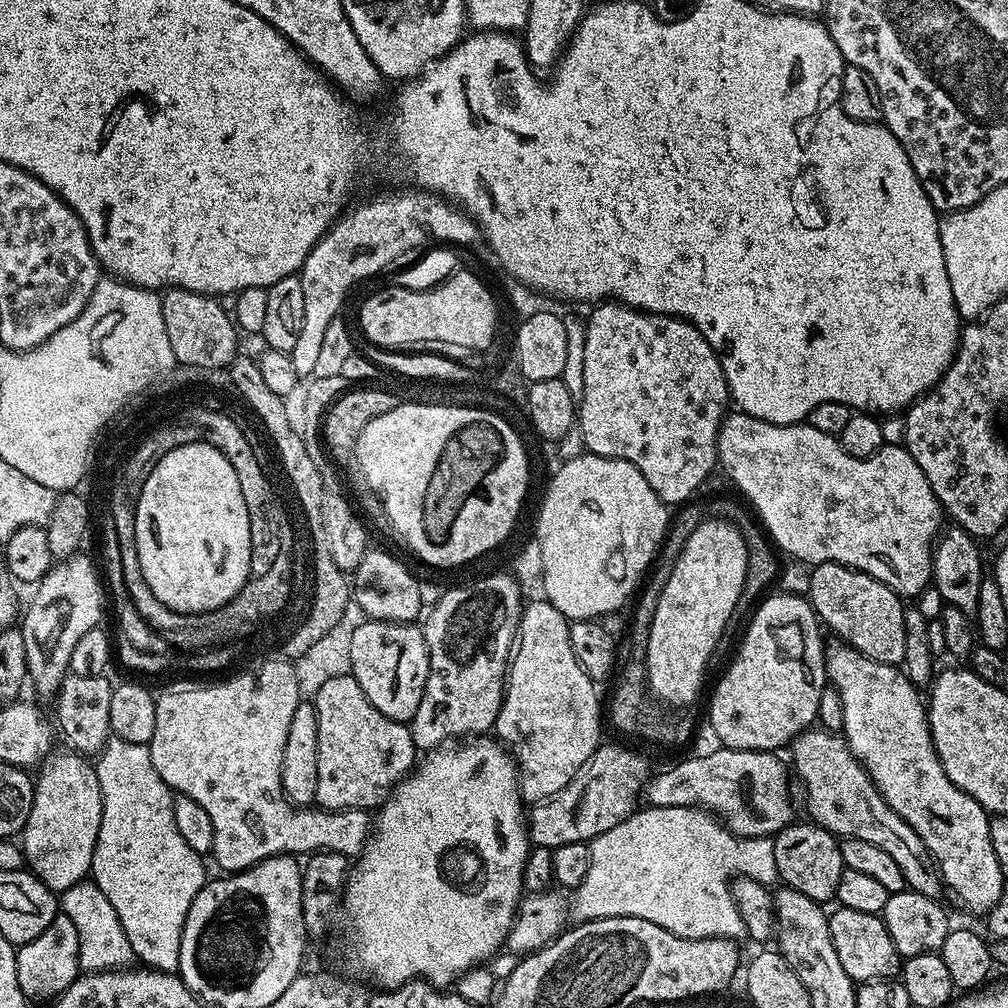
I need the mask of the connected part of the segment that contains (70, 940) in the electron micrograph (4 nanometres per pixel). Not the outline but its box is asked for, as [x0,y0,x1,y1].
[16,913,80,1002]

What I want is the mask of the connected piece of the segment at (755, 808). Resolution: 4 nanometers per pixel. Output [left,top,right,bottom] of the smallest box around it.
[642,747,793,837]

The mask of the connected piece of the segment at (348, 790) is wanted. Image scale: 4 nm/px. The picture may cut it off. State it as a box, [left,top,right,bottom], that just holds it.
[314,674,418,812]

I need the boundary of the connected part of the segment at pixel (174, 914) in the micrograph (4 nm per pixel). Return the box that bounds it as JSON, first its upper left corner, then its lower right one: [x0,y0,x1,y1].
[90,736,206,973]

